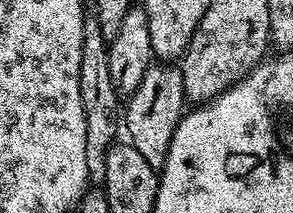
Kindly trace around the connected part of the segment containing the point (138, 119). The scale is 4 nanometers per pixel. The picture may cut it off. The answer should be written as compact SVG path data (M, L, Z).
M164 61L157 62L146 69L146 75L142 77L138 89L134 89L134 93L127 96L123 104L122 127L126 132L127 142L132 143L134 149L138 149L138 153L142 153L142 157L146 157L152 167L159 169L166 161L174 129L185 114L184 82L179 66L169 65Z

